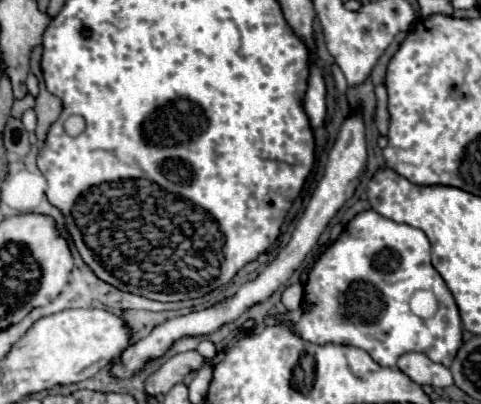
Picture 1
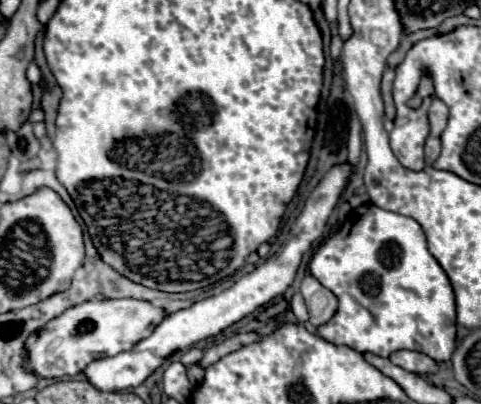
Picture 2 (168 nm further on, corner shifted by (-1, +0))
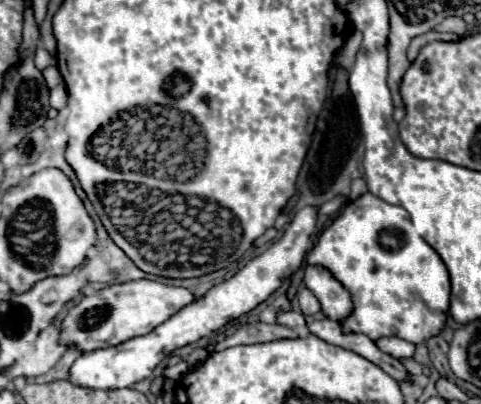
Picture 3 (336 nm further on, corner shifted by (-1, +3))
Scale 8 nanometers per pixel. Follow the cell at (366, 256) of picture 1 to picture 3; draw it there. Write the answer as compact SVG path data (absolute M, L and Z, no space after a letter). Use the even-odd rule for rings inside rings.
M371 192L349 202L343 212L325 228L307 256L309 264L325 266L353 296L353 314L341 322L345 332L361 332L371 340L381 336L399 336L411 344L419 344L443 330L449 310L449 272L441 256L415 232L409 212L389 204Z

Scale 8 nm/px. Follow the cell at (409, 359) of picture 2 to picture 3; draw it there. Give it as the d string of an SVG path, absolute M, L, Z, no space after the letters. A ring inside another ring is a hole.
M383 336L383 338L375 340L375 344L377 344L383 352L387 352L389 356L393 356L393 358L411 358L413 352L415 352L415 346L413 346L411 342L401 340L401 338L397 338L397 336L389 336L389 338Z

